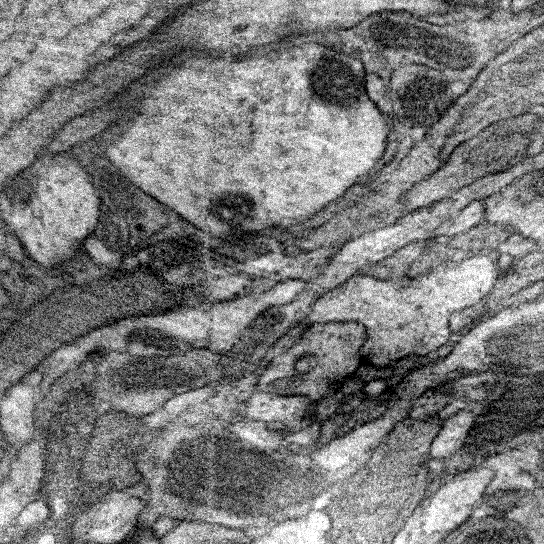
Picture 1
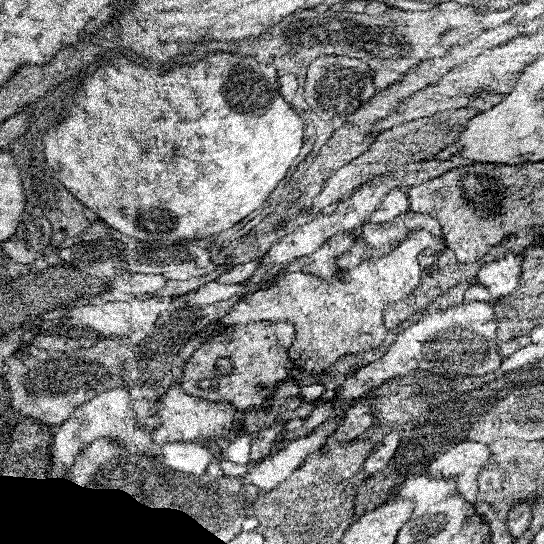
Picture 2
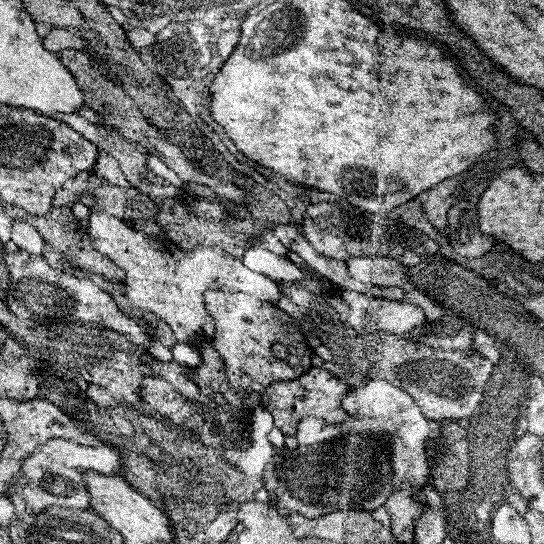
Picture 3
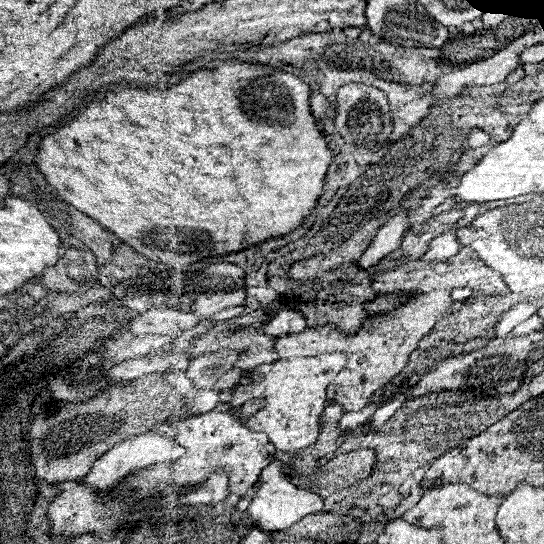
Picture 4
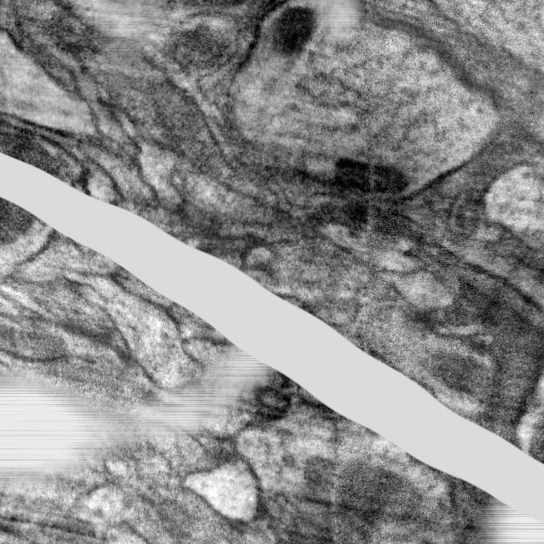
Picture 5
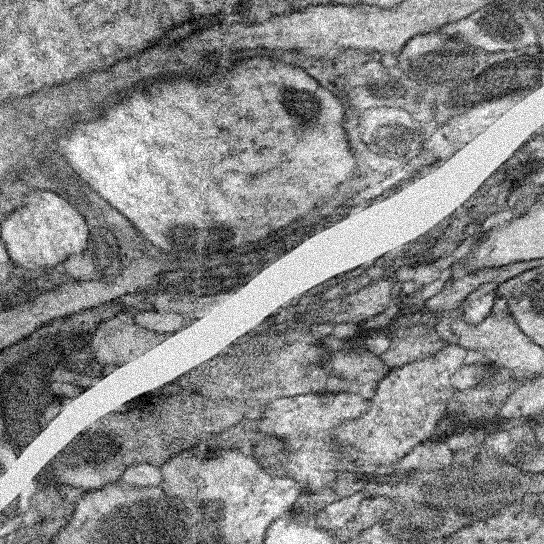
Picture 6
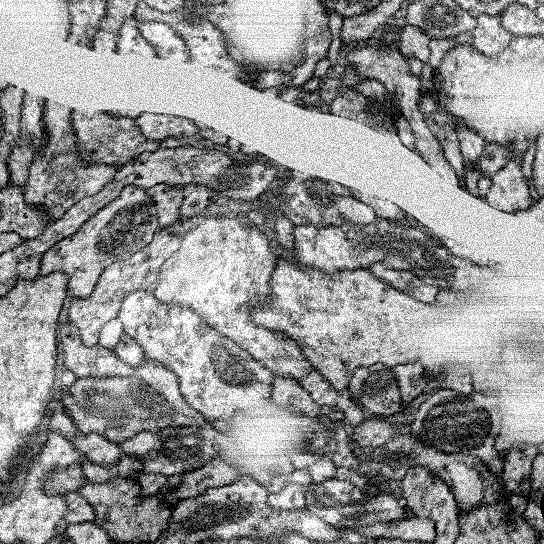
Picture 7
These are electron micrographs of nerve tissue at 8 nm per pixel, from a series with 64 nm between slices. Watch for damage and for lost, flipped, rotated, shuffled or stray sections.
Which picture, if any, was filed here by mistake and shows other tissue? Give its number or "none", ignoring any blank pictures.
7

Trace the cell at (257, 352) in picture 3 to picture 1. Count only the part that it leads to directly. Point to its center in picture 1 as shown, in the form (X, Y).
(337, 347)

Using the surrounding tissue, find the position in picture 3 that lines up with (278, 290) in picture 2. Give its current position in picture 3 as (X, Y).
(224, 260)

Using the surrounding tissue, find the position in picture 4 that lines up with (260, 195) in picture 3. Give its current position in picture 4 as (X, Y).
(288, 267)

